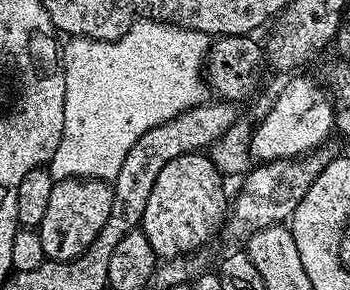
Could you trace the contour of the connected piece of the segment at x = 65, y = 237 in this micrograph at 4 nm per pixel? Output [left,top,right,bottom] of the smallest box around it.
[38,179,115,262]

